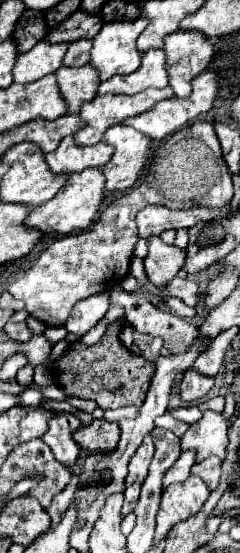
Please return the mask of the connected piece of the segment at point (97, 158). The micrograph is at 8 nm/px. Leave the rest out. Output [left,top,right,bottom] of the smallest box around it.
[46,136,114,174]

